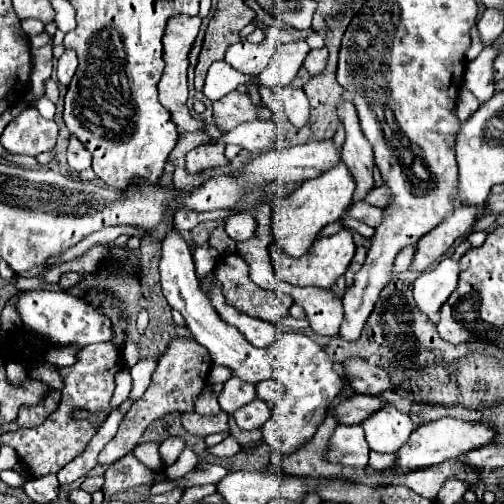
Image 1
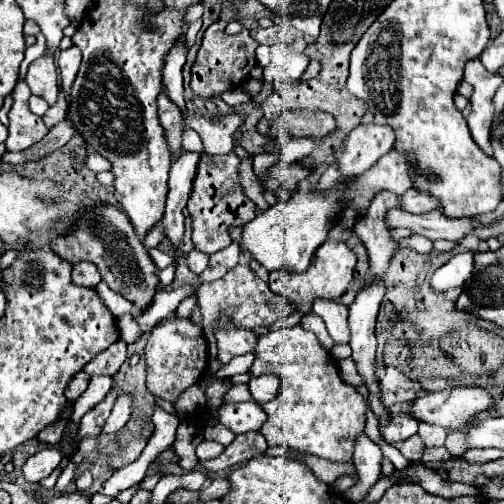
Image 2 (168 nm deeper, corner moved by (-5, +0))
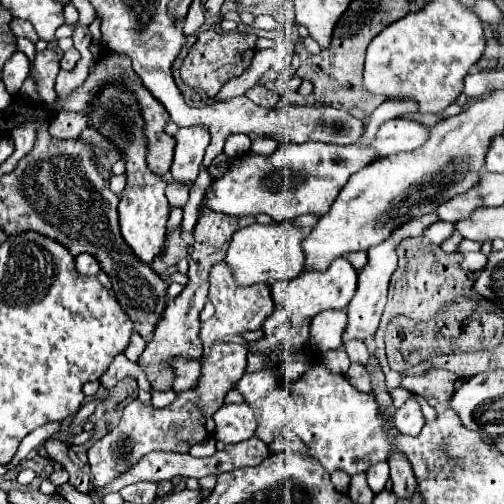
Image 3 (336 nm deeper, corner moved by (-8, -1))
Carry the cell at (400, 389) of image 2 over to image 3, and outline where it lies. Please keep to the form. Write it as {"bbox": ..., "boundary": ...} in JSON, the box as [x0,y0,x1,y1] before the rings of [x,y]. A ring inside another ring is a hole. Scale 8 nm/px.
{"bbox":[402,369,460,409],"boundary":[[[432,369],[422,377],[402,377],[402,387],[424,397],[436,409],[448,403],[448,397],[452,397],[458,383],[460,377],[444,369]]]}

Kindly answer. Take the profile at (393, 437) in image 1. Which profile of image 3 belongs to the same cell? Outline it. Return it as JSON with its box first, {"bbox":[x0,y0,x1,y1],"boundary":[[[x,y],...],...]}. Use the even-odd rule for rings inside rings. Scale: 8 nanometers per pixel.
{"bbox":[394,401,426,437],"boundary":[[[408,401],[404,407],[396,411],[396,417],[394,417],[394,425],[402,435],[414,435],[414,437],[420,435],[424,423],[426,423],[424,415],[416,401]]]}

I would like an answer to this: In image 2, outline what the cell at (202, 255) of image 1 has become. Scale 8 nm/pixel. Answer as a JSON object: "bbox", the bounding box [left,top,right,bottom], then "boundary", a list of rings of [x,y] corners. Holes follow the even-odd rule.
{"bbox":[187,250,209,274],"boundary":[[[191,250],[187,254],[187,266],[189,266],[191,272],[201,274],[207,268],[207,264],[209,264],[209,256],[207,254],[197,254],[197,250]]]}

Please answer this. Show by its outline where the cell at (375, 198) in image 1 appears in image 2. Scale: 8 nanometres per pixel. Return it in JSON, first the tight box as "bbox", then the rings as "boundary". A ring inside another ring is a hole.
{"bbox":[401,188,437,214],"boundary":[[[411,188],[405,196],[401,196],[401,204],[407,212],[413,214],[423,214],[429,210],[437,210],[437,200],[433,200],[433,196],[429,196],[427,192],[417,192],[415,188]]]}

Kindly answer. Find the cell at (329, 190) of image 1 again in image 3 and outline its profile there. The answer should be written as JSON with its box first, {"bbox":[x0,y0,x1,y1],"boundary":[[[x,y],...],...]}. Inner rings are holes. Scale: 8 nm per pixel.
{"bbox":[224,221,310,285],"boundary":[[[272,221],[270,225],[254,223],[234,233],[224,261],[232,267],[238,283],[242,285],[252,285],[252,283],[274,285],[276,281],[290,281],[304,271],[306,255],[302,251],[302,243],[308,237],[308,233],[310,227],[298,227],[292,225],[290,221],[286,223]]]}

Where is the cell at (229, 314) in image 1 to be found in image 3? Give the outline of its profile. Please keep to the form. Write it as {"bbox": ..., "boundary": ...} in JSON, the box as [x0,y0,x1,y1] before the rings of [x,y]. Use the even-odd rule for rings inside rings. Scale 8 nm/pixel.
{"bbox":[88,342,248,489],"boundary":[[[221,342],[214,345],[208,361],[202,361],[202,377],[196,389],[178,393],[178,399],[164,409],[154,409],[150,405],[132,401],[122,415],[122,421],[116,429],[104,435],[98,443],[88,449],[92,483],[96,489],[102,489],[112,477],[130,469],[140,457],[150,451],[178,451],[188,453],[192,445],[204,441],[214,433],[212,415],[222,407],[226,393],[234,387],[234,383],[244,375],[248,349],[244,345],[233,342]]]}

